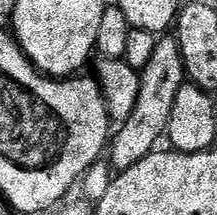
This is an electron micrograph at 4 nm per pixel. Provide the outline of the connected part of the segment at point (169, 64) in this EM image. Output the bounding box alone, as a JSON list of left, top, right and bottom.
[109,38,185,173]

